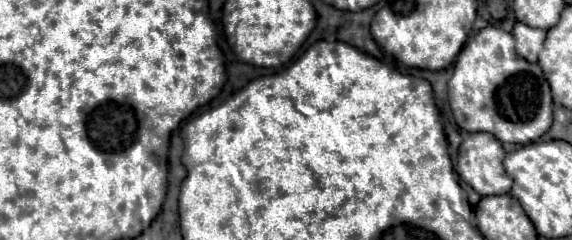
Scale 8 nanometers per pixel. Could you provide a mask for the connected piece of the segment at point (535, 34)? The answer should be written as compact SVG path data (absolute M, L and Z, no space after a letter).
M516 22L512 36L516 38L516 52L526 58L530 64L538 64L540 58L540 50L546 38L546 32L540 28L530 28L522 22Z

